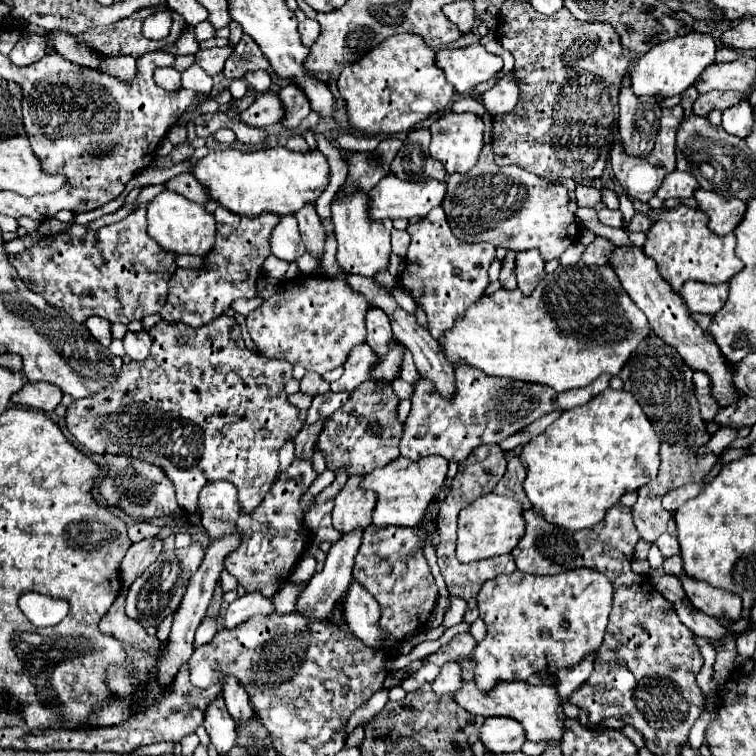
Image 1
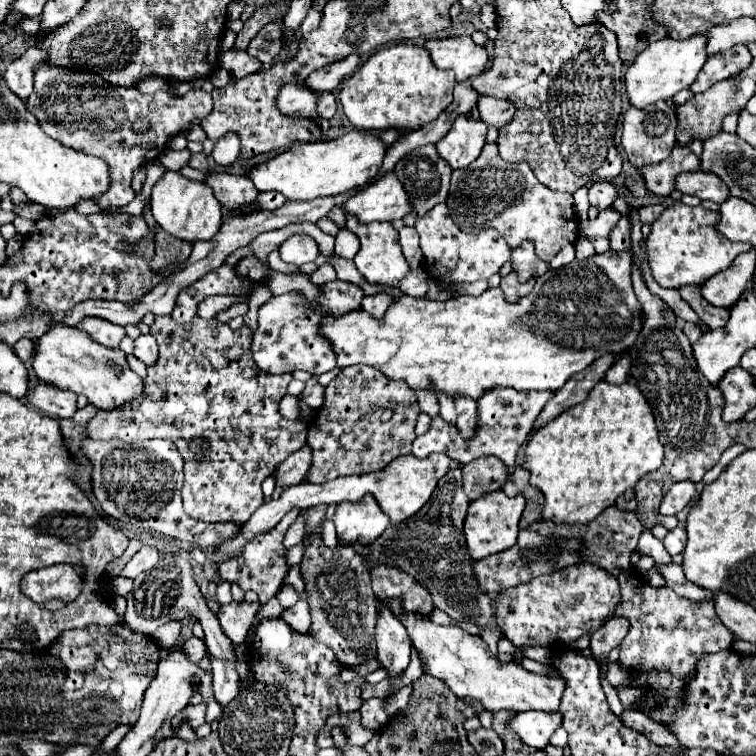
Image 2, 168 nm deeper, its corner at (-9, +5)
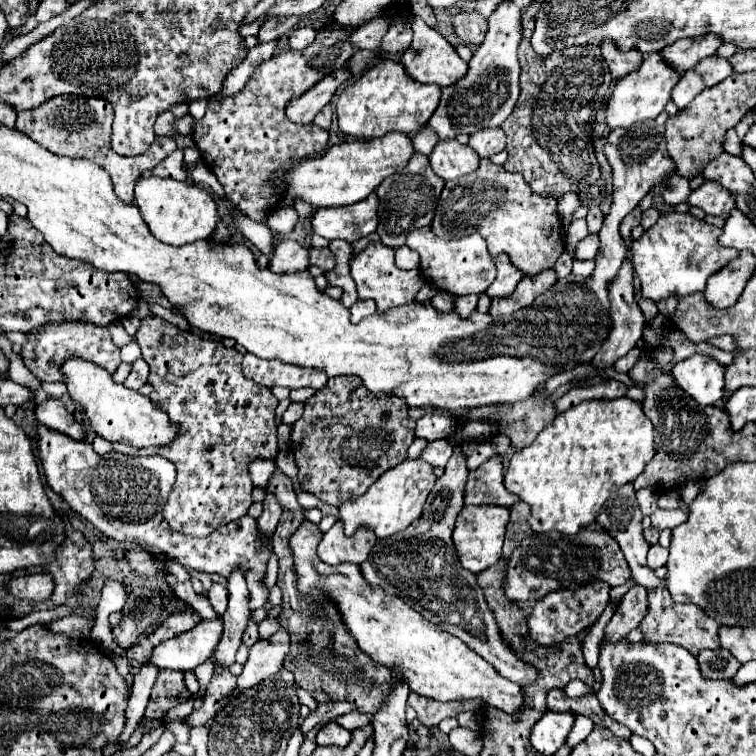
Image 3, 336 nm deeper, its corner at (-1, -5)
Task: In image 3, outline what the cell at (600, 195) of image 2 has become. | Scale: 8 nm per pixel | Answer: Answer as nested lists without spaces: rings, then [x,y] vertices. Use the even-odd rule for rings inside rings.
[[[590,207],[590,211],[588,211],[588,217],[586,217],[586,221],[588,221],[588,233],[598,233],[600,231],[600,227],[602,227],[602,221],[604,221],[604,215],[602,215],[602,211],[598,209],[598,207]]]

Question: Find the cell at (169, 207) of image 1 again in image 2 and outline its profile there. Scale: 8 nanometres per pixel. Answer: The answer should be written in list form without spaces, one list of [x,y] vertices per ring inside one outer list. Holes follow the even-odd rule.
[[[166,171],[160,177],[152,189],[150,205],[154,219],[162,225],[162,229],[188,243],[210,241],[210,237],[214,237],[222,225],[222,207],[212,195],[212,189],[200,181],[182,177],[178,171]]]

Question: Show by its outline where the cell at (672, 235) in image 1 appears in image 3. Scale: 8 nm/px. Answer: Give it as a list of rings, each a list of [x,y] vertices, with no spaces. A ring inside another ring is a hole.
[[[662,213],[658,223],[646,229],[644,235],[630,245],[630,259],[634,273],[642,283],[642,297],[660,301],[672,295],[684,297],[696,291],[704,291],[706,279],[738,255],[738,251],[718,243],[720,235],[720,227],[696,219],[690,213]]]

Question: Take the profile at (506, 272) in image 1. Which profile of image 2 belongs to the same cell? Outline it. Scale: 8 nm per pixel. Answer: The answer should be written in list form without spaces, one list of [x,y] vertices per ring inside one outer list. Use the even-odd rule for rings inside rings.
[[[514,271],[508,273],[506,277],[502,277],[500,287],[502,287],[502,291],[504,291],[504,295],[506,295],[508,301],[518,301],[518,299],[524,297],[526,293],[530,293],[530,289],[532,289],[530,285],[520,283],[520,281],[518,281],[518,275],[514,273]]]

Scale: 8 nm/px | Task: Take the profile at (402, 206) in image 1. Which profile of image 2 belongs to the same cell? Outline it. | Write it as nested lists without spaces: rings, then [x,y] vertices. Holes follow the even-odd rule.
[[[386,173],[344,203],[346,213],[352,213],[366,223],[404,219],[412,209],[414,203],[394,173]]]

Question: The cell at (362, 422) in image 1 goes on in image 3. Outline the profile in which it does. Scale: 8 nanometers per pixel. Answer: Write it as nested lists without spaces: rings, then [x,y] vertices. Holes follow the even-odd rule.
[[[338,377],[328,379],[326,387],[322,387],[322,391],[316,391],[304,403],[304,415],[292,425],[290,441],[296,465],[300,469],[300,487],[310,491],[312,495],[318,495],[320,501],[340,507],[352,497],[364,495],[364,491],[382,473],[406,459],[408,445],[414,441],[414,419],[410,421],[408,407],[402,399],[388,395],[372,395],[370,391],[366,391],[366,387],[362,387],[362,379]]]

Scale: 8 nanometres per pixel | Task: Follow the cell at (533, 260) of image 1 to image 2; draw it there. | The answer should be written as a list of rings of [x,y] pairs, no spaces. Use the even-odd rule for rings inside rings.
[[[524,241],[520,247],[512,249],[512,267],[518,273],[522,283],[528,283],[530,279],[536,279],[540,275],[544,275],[548,271],[548,263],[542,261],[536,253],[534,253],[534,243],[532,241]]]

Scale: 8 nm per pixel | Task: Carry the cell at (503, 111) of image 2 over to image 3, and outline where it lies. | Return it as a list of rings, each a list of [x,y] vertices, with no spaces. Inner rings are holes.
[[[496,127],[496,129],[482,129],[482,131],[474,133],[470,137],[468,145],[480,155],[480,159],[484,159],[484,157],[492,157],[492,155],[500,153],[504,149],[504,143],[506,143],[504,131],[500,127]]]

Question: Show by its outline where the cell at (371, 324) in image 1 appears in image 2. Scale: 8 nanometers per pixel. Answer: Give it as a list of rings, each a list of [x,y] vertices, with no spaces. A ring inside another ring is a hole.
[[[378,293],[378,295],[372,295],[372,297],[364,297],[362,301],[362,311],[370,313],[374,319],[382,319],[388,311],[388,305],[392,303],[394,299],[390,299],[390,295],[386,293]]]

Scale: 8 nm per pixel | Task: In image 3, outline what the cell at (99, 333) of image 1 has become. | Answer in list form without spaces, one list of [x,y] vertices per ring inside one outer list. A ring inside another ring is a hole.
[[[62,321],[58,325],[46,325],[42,329],[34,329],[26,333],[26,341],[22,345],[20,357],[24,365],[30,369],[30,373],[40,379],[40,381],[60,381],[62,383],[62,373],[60,373],[60,363],[66,363],[66,359],[78,357],[92,361],[94,365],[114,373],[118,365],[122,363],[120,359],[120,349],[112,343],[110,333],[106,327],[96,327],[92,323],[82,323],[82,321]]]

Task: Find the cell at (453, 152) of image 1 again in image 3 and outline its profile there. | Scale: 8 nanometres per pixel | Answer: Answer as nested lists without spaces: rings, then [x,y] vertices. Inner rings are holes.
[[[456,139],[452,141],[442,141],[434,147],[430,155],[430,167],[436,175],[440,175],[444,181],[464,177],[472,173],[480,163],[480,157],[476,155],[474,149],[468,145],[458,143]]]

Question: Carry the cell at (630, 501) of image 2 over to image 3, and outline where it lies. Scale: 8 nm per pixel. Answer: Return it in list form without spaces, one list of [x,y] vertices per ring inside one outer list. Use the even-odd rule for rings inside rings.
[[[626,483],[614,495],[610,495],[610,499],[606,501],[606,507],[602,507],[602,511],[598,513],[598,519],[596,521],[618,541],[618,545],[620,545],[620,549],[626,555],[626,561],[630,565],[634,583],[640,583],[640,585],[644,585],[648,589],[654,589],[654,587],[658,587],[658,585],[664,583],[662,579],[654,577],[654,571],[646,565],[646,553],[648,553],[648,547],[650,545],[642,537],[642,511],[638,507],[636,491],[634,491],[632,483]]]

